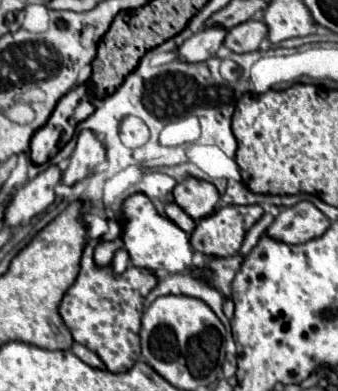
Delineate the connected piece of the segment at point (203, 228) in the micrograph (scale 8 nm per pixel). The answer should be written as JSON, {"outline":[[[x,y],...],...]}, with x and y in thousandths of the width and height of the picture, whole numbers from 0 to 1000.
{"outline":[[[654,527],[583,563],[565,629],[607,655],[689,655],[713,639],[725,598],[772,552],[772,527]]]}

